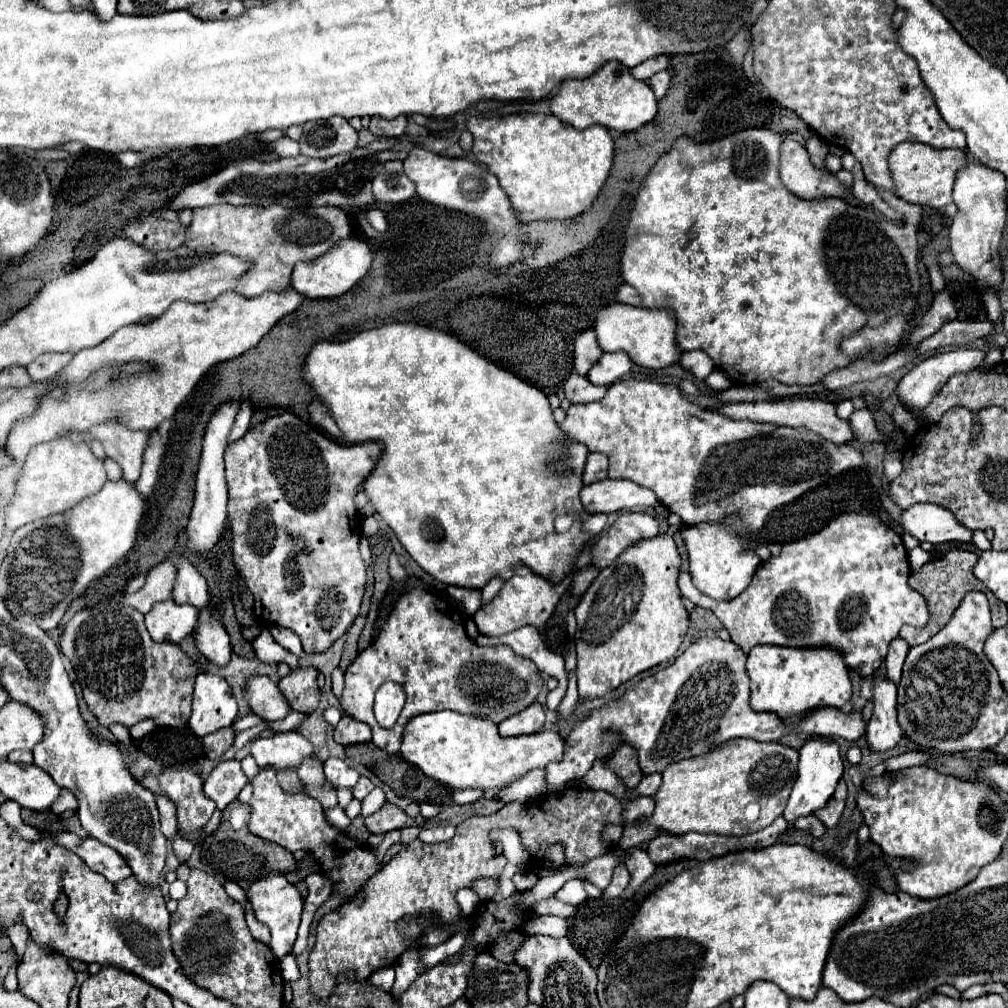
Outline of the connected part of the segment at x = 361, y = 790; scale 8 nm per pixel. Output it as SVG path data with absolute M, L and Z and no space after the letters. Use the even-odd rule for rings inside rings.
M360 777L360 781L352 789L352 795L354 799L364 799L372 789L374 789L374 783L368 777Z

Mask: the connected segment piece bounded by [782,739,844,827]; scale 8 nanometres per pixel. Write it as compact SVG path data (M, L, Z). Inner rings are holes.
M808 741L802 749L800 749L800 763L798 763L798 779L792 787L792 793L790 793L790 799L788 799L788 805L784 809L784 819L788 823L788 827L794 825L794 821L798 817L804 817L804 815L810 815L818 809L822 809L828 799L832 797L840 777L842 777L842 771L844 771L844 765L842 765L842 755L840 755L840 749L838 749L838 743L836 741Z

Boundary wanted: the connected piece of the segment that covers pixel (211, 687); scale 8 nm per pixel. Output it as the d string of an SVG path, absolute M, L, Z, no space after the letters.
M198 673L194 683L194 703L188 727L198 735L210 735L236 721L238 705L230 685L220 675Z

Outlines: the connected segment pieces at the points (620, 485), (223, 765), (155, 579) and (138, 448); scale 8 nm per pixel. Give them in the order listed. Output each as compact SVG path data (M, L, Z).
M604 479L580 491L580 501L590 513L616 513L622 509L646 509L656 505L656 495L632 481Z
M222 759L206 779L204 795L208 795L208 799L216 803L218 811L222 811L228 803L232 803L238 797L238 793L246 783L248 783L248 777L244 775L240 761Z
M172 559L162 561L160 565L152 567L146 579L146 585L122 599L124 605L130 605L138 609L140 613L148 613L154 603L172 599L172 585L176 579L176 565L172 565Z
M118 423L98 425L88 433L66 433L72 441L92 441L94 437L102 441L106 457L114 459L122 467L122 477L136 483L142 469L142 453L148 445L148 431L132 431Z

